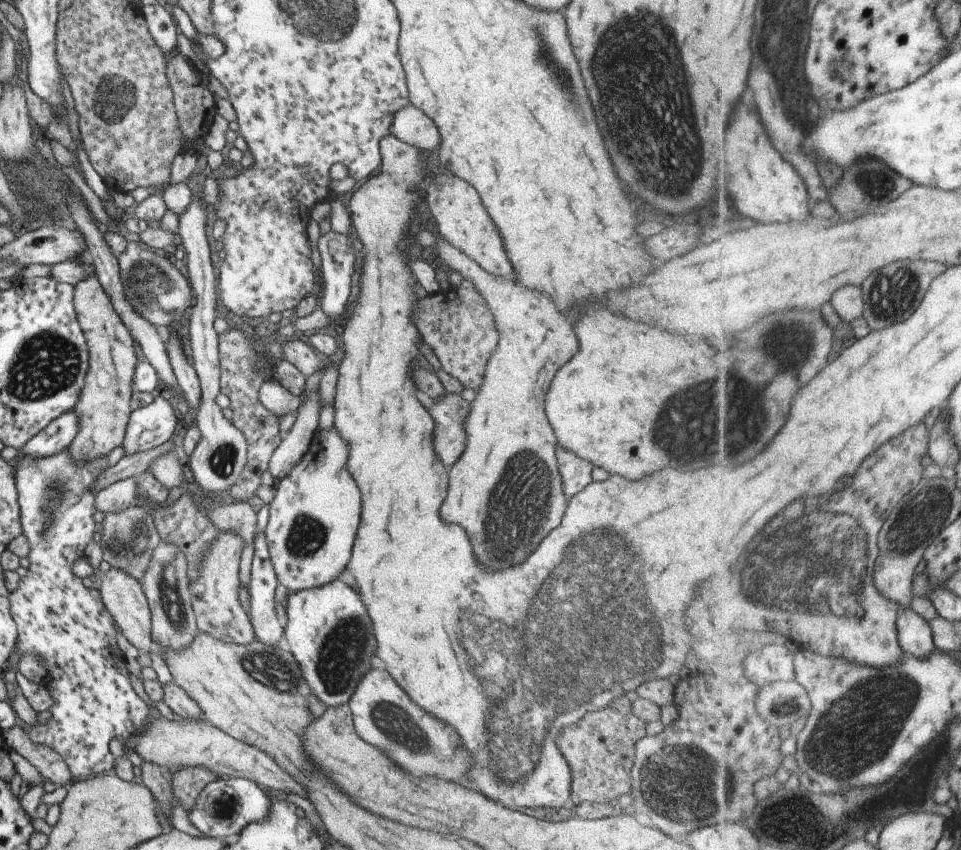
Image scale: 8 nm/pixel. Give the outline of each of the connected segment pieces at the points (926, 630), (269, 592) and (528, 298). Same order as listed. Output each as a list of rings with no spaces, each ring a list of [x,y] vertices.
[[[910,607],[902,609],[896,625],[905,655],[926,657],[936,649],[930,622],[915,610]]]
[[[264,530],[253,537],[248,599],[250,620],[255,640],[277,647],[283,629],[277,622],[273,609],[273,590],[278,580],[274,573],[266,545]]]
[[[435,230],[429,231],[436,237],[436,242],[430,245],[431,248],[429,250],[434,256],[434,261],[437,260],[439,266],[445,268],[445,270],[451,269],[457,271],[462,276],[462,280],[467,279],[474,284],[474,287],[478,290],[478,293],[483,297],[489,310],[492,312],[498,332],[498,343],[496,344],[497,350],[495,350],[495,354],[491,356],[491,360],[486,363],[482,385],[474,391],[475,396],[470,404],[470,411],[464,422],[464,429],[466,432],[465,448],[461,453],[461,456],[449,466],[447,498],[445,498],[443,504],[441,504],[441,520],[443,520],[443,522],[449,522],[449,524],[459,524],[459,526],[465,530],[465,534],[469,536],[469,544],[471,544],[471,550],[473,550],[475,562],[477,562],[479,566],[487,568],[487,572],[495,572],[495,570],[505,568],[507,564],[513,566],[513,564],[519,564],[521,560],[525,560],[525,558],[535,550],[535,546],[537,546],[537,544],[539,544],[539,542],[541,542],[541,540],[543,540],[543,538],[545,538],[545,536],[547,536],[549,532],[559,524],[566,504],[568,503],[558,473],[556,455],[554,452],[556,449],[556,438],[554,437],[554,432],[552,431],[551,425],[545,414],[544,398],[557,369],[563,363],[566,363],[567,360],[575,354],[575,350],[577,350],[577,340],[575,340],[575,336],[573,336],[573,332],[571,332],[571,328],[573,328],[573,320],[575,320],[575,314],[571,312],[567,318],[561,316],[561,314],[559,314],[559,316],[557,316],[557,314],[553,316],[553,312],[555,312],[555,310],[551,310],[553,304],[549,304],[549,298],[547,298],[545,294],[539,294],[539,292],[533,292],[533,290],[525,290],[520,282],[515,282],[515,279],[509,280],[485,272],[476,262],[467,258],[460,250],[453,248],[451,244],[435,232]]]

